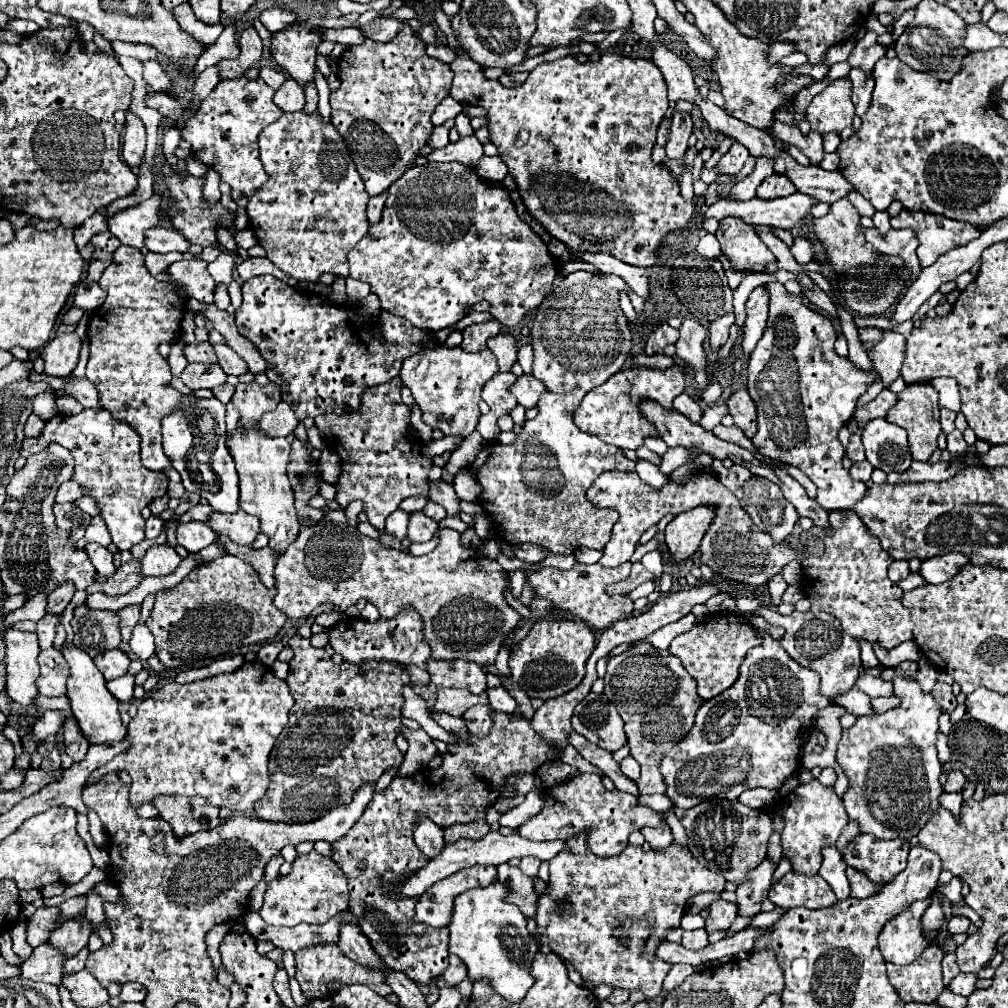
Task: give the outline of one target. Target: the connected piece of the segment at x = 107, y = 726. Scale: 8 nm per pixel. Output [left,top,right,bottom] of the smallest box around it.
[60,642,126,744]

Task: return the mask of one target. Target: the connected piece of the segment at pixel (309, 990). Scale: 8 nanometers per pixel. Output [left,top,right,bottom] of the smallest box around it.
[296,942,392,1000]

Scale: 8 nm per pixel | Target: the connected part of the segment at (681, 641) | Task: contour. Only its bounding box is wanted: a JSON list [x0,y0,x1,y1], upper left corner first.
[668,610,762,700]

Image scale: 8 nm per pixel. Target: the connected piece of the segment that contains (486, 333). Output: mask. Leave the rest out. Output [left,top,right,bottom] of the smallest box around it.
[462,320,502,352]

